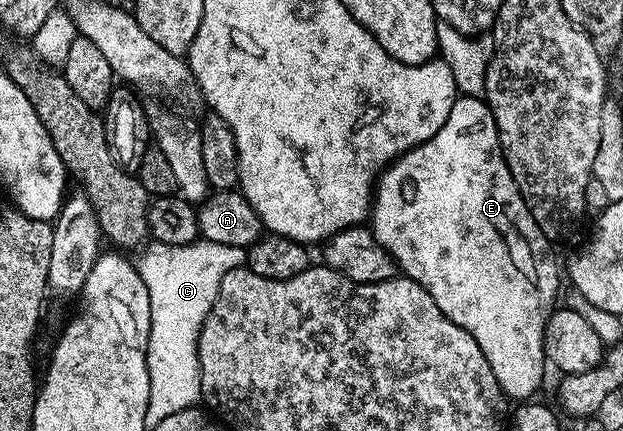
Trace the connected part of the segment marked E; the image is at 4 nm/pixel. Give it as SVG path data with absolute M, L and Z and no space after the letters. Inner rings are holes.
M457 96L454 107L450 107L450 115L446 115L446 123L442 123L439 131L430 139L426 139L426 143L415 145L409 153L397 157L381 172L374 186L370 228L378 243L382 243L382 247L386 247L386 251L390 251L390 255L396 260L399 272L409 277L411 281L417 281L432 296L434 303L438 303L442 315L446 315L458 327L465 329L478 343L478 347L482 347L482 355L486 355L486 363L490 363L490 371L494 371L494 379L498 379L501 394L509 398L520 397L516 399L531 398L528 396L544 381L544 369L546 370L544 322L552 314L553 309L557 308L562 269L561 266L560 269L556 266L556 257L552 254L553 242L548 241L546 235L542 235L542 231L538 231L538 223L534 223L534 215L530 215L510 175L510 167L502 155L498 127L494 123L494 115L488 110L487 101L478 97Z

